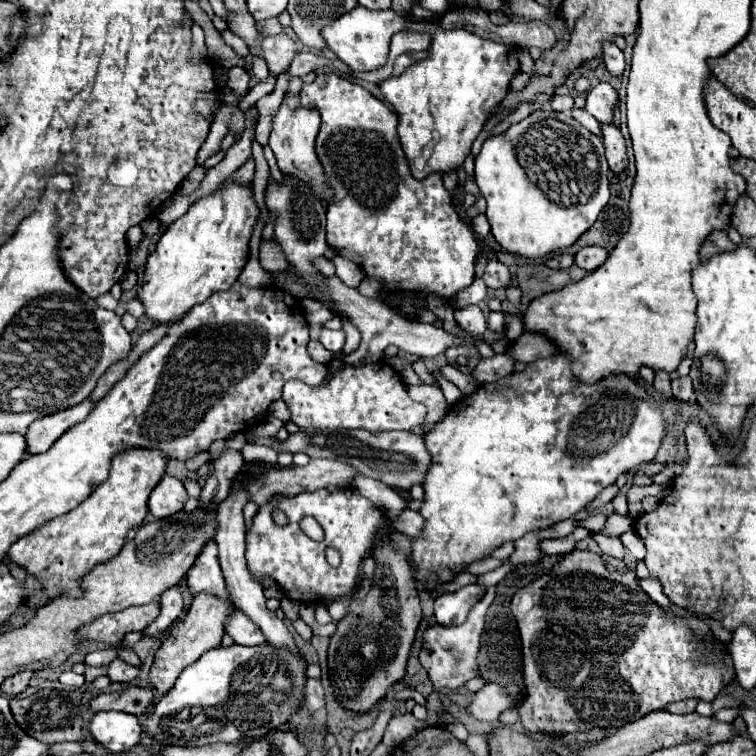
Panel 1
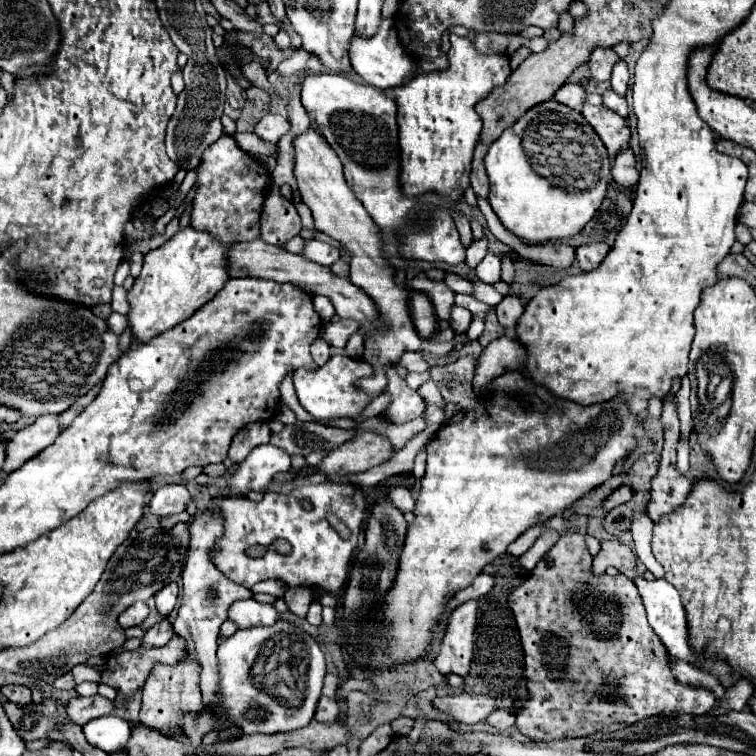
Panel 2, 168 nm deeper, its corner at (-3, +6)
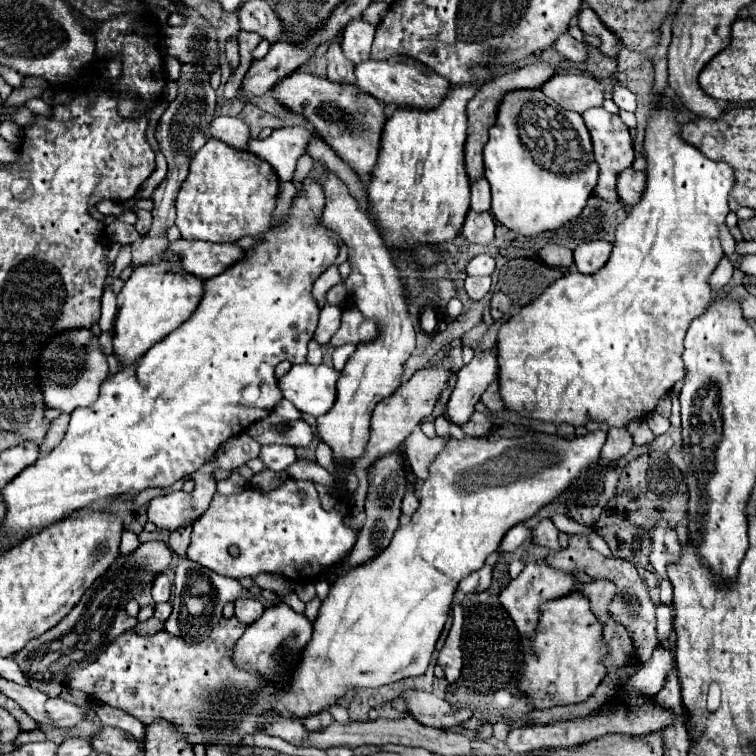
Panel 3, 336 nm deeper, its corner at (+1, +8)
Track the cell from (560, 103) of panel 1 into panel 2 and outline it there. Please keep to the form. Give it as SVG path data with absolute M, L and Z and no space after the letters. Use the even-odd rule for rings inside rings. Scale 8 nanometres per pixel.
M566 82L566 84L554 94L554 100L558 100L560 104L566 104L568 108L580 112L580 106L582 106L584 100L586 100L586 90L584 90L582 84Z

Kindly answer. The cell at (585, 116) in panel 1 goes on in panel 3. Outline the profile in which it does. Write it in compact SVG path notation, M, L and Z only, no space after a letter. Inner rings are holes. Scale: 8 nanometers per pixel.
M602 106L598 108L588 108L584 114L582 114L584 122L586 122L586 128L590 130L590 136L592 136L592 144L594 144L594 158L600 166L600 176L598 176L598 186L596 186L596 196L604 198L604 200L612 200L616 202L618 200L618 194L616 194L616 178L618 178L618 172L622 172L624 168L628 168L634 160L634 148L632 148L632 136L630 136L630 130L626 128L626 124L622 122L622 118L618 114L610 114L606 112Z

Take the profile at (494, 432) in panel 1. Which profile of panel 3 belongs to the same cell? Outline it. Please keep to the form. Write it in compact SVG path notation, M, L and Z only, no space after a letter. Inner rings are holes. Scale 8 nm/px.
M602 430L572 438L542 432L526 432L522 438L510 440L498 434L480 438L466 436L462 440L450 438L428 466L428 478L420 490L420 506L406 528L396 530L392 544L380 552L372 564L342 574L330 588L314 622L314 640L304 650L304 660L300 660L300 668L296 668L286 686L274 686L258 674L232 668L232 660L228 660L228 656L232 656L232 644L236 644L246 628L234 616L230 620L222 618L210 638L200 644L186 644L166 630L152 636L138 636L128 630L118 636L96 662L68 674L66 686L86 692L92 700L120 708L144 724L150 724L158 716L176 722L192 744L236 744L244 734L258 732L260 720L256 720L256 716L270 710L286 718L304 718L338 702L350 688L378 688L402 678L420 676L426 672L438 636L448 620L458 582L484 566L486 558L500 548L504 534L512 526L532 518L540 508L568 490L580 472L598 460L604 440L606 434Z

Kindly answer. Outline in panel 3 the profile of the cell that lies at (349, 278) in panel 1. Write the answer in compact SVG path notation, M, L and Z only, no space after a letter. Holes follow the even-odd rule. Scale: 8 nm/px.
M330 266L326 272L322 273L318 280L314 282L314 298L318 300L318 306L322 308L324 306L324 294L334 286L334 284L340 284L342 282L342 274L338 272L338 266Z

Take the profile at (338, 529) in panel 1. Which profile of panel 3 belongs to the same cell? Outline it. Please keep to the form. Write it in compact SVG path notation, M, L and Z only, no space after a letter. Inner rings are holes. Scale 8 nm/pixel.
M288 478L274 492L262 494L246 490L240 494L214 494L208 510L196 520L186 558L228 578L258 574L280 574L292 584L308 584L316 574L342 562L356 544L356 530L346 524L350 508L340 500L332 510L324 510L310 480ZM298 492L306 492L302 500ZM238 546L240 554L230 556L228 548Z

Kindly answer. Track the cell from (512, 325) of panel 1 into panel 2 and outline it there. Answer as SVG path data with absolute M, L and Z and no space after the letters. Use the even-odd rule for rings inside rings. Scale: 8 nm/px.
M506 296L498 306L496 306L496 316L500 320L500 324L506 328L506 336L514 338L514 328L518 318L522 316L524 306L520 304L520 300L516 296Z

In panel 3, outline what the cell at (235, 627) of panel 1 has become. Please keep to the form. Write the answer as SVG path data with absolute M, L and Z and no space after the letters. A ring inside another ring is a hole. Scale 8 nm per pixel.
M240 598L234 602L234 606L236 606L236 618L242 624L252 624L264 614L262 602L258 602L254 598Z

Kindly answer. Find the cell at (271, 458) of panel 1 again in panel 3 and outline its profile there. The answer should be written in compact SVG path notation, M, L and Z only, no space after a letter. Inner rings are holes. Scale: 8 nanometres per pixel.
M270 444L270 446L262 446L260 460L264 462L264 466L268 470L280 472L280 470L286 470L290 464L294 464L296 456L294 456L294 448L280 446L280 444Z

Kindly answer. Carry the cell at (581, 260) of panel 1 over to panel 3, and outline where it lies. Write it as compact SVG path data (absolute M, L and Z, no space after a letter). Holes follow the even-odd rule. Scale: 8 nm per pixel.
M592 240L584 242L574 250L574 262L578 272L582 274L594 274L598 272L610 258L612 244L606 240Z

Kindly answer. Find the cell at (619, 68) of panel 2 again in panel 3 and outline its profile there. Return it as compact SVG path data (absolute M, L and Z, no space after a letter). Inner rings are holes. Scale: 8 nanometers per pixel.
M616 82L614 88L612 88L612 100L622 110L630 110L630 112L636 110L636 96L620 82Z

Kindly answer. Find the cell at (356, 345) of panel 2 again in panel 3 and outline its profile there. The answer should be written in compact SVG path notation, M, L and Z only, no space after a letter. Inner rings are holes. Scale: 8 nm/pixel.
M344 344L344 346L338 346L338 348L334 350L334 354L332 354L332 358L334 358L334 368L336 368L336 370L342 370L344 364L348 362L348 358L352 356L354 350L356 350L356 344Z

